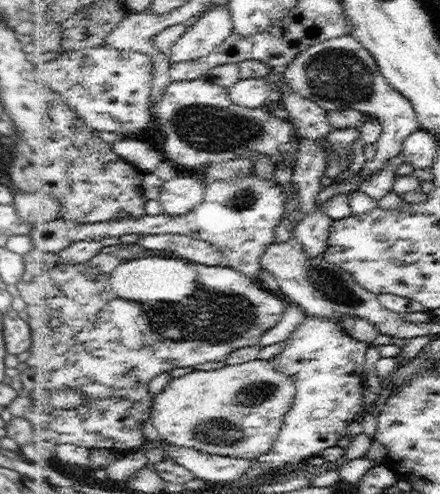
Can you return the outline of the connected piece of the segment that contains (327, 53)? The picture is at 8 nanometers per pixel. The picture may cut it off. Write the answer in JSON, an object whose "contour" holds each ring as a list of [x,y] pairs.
{"contour":[[[346,35],[344,37],[328,40],[326,41],[326,43],[319,43],[318,45],[313,45],[312,47],[310,47],[310,49],[303,51],[289,65],[288,69],[286,70],[286,75],[289,77],[292,87],[296,91],[299,91],[302,95],[305,95],[307,98],[317,101],[325,110],[328,110],[329,112],[358,110],[368,115],[369,119],[373,118],[376,119],[377,121],[380,121],[380,123],[384,126],[384,132],[382,133],[382,136],[379,138],[378,142],[376,143],[378,149],[377,154],[375,155],[374,158],[372,158],[370,161],[367,162],[365,168],[363,169],[363,173],[362,173],[363,181],[359,186],[360,190],[362,190],[362,184],[364,184],[364,181],[367,181],[367,179],[373,177],[375,173],[380,173],[381,171],[384,171],[391,164],[391,161],[393,161],[393,159],[396,159],[401,153],[403,153],[403,151],[405,150],[406,140],[413,133],[416,133],[417,131],[420,131],[422,129],[421,120],[418,117],[418,112],[414,107],[413,101],[409,97],[406,97],[406,94],[402,93],[398,88],[395,88],[393,84],[389,82],[389,79],[382,73],[380,64],[378,63],[376,56],[354,35]]]}

